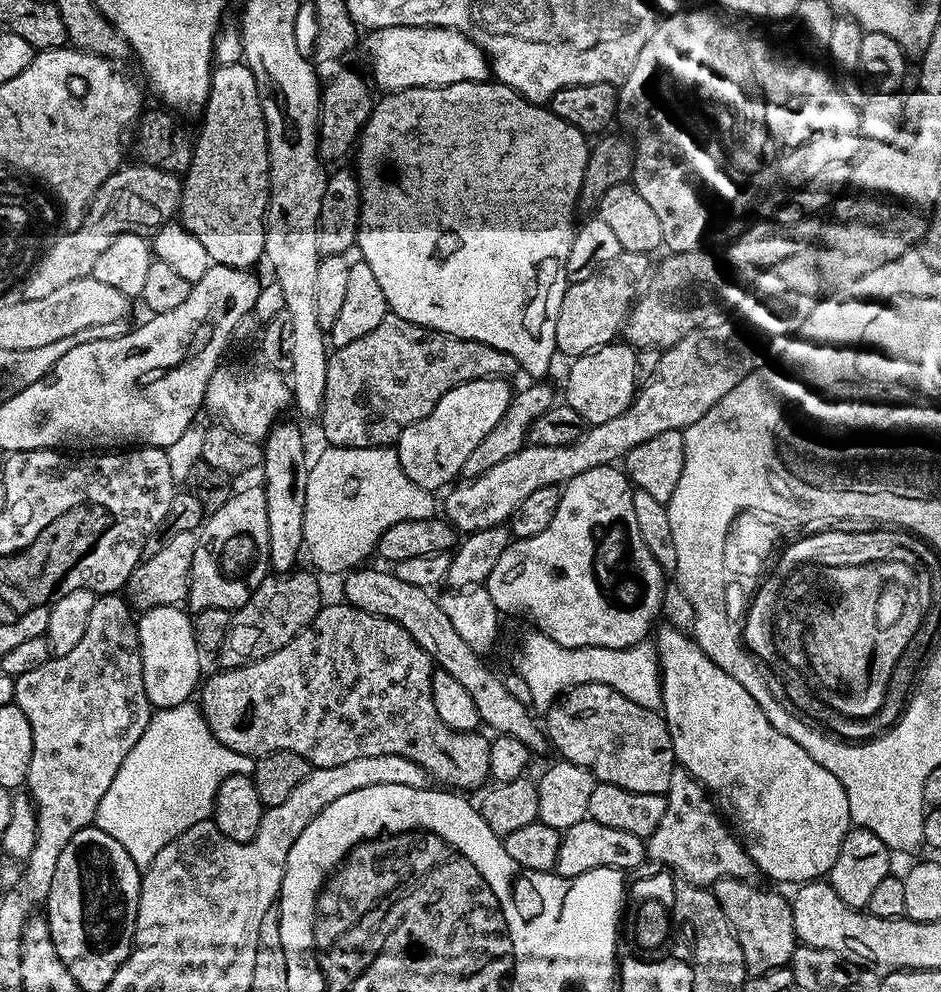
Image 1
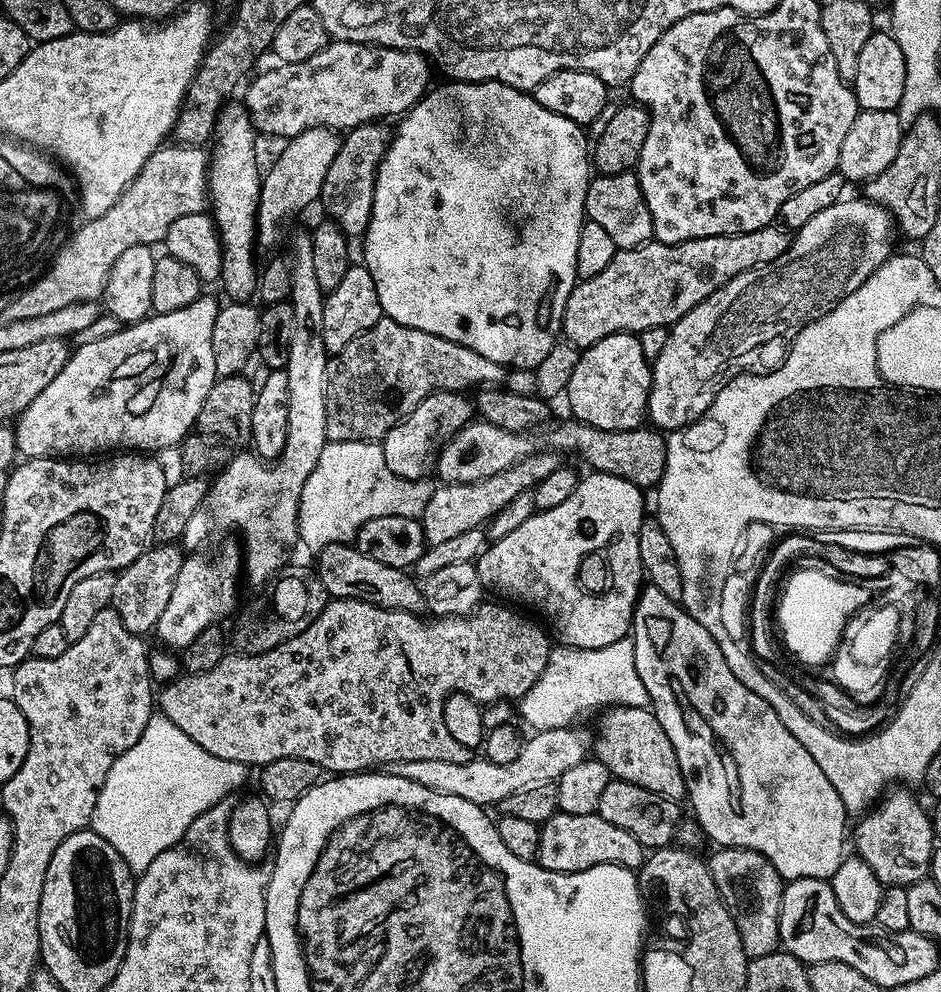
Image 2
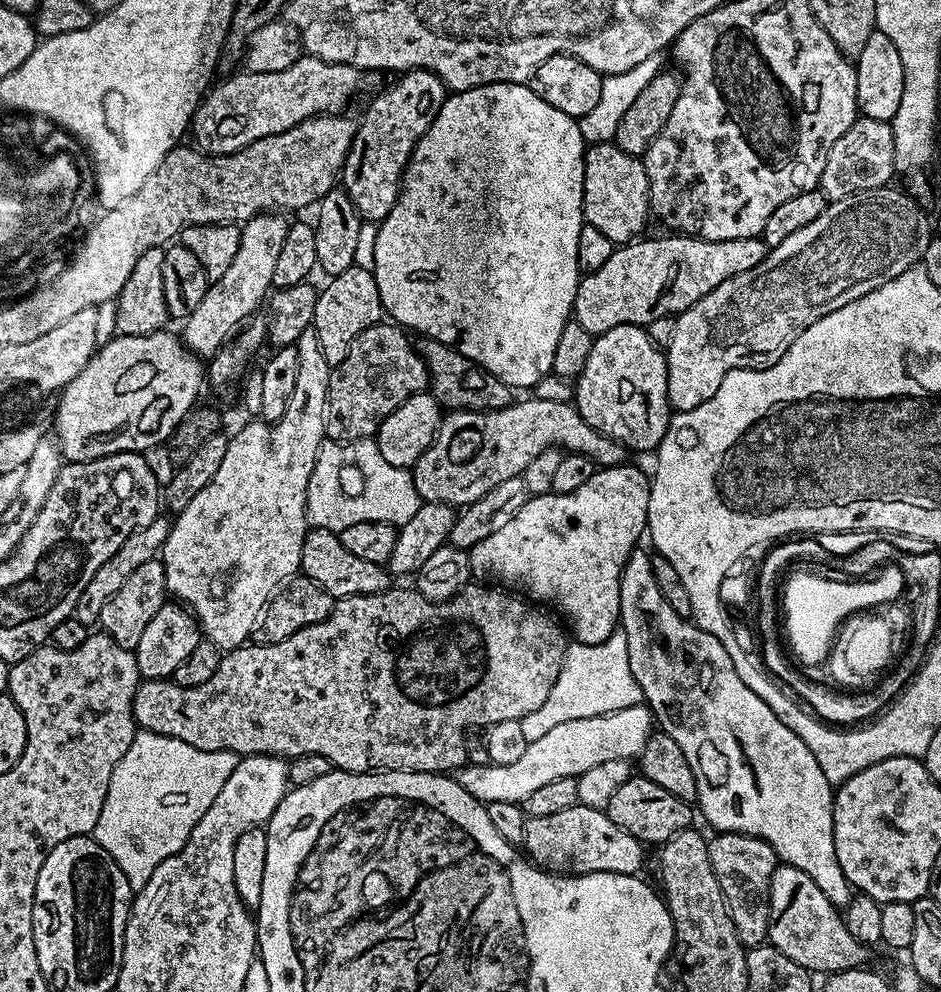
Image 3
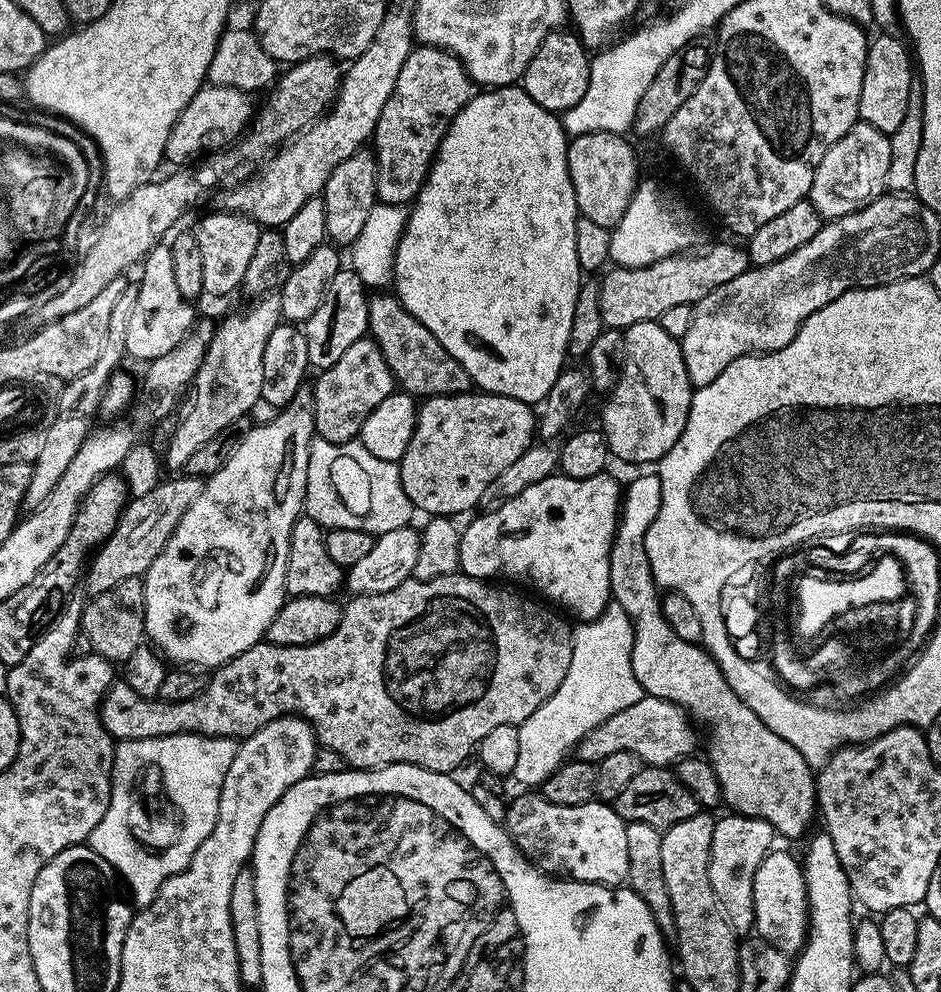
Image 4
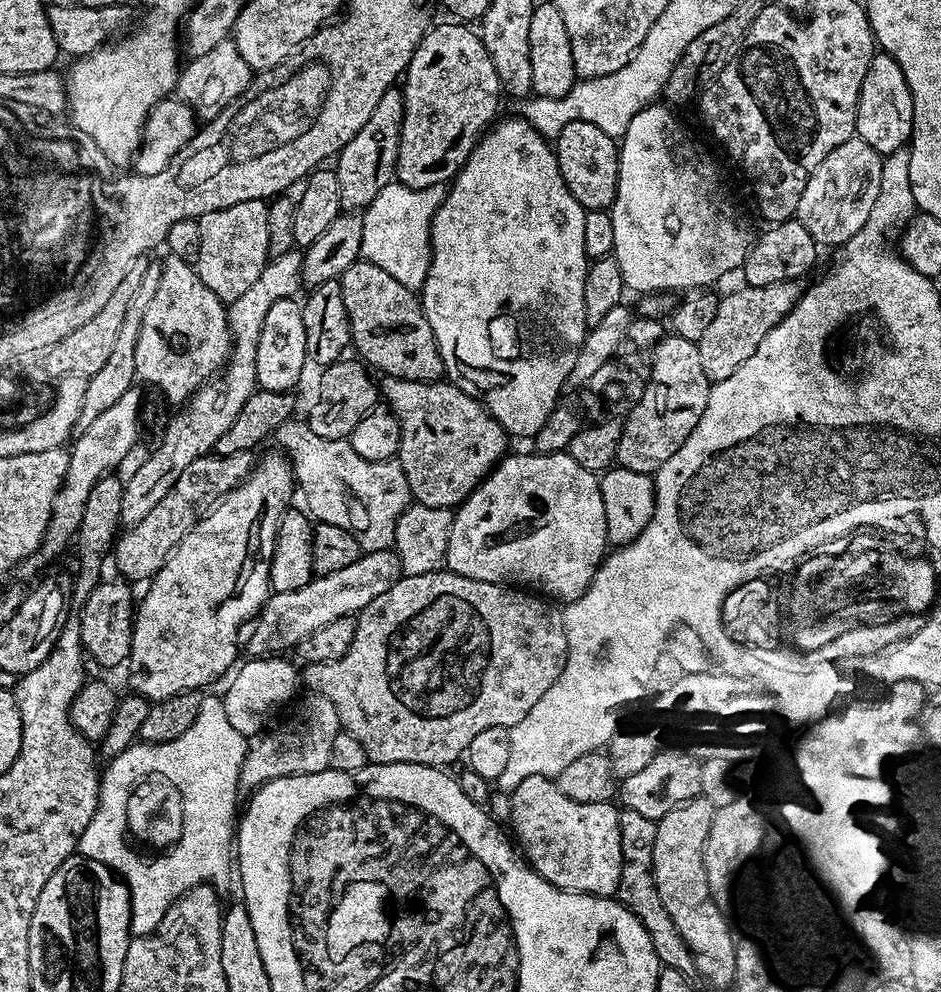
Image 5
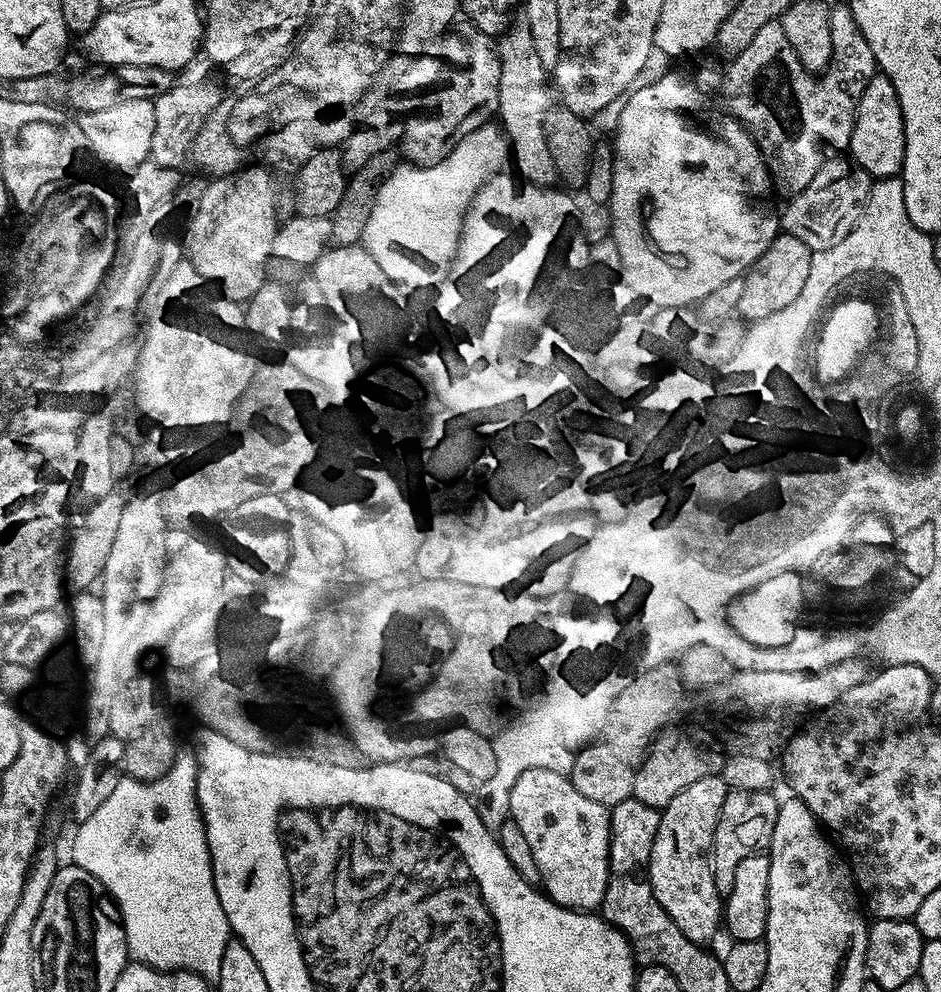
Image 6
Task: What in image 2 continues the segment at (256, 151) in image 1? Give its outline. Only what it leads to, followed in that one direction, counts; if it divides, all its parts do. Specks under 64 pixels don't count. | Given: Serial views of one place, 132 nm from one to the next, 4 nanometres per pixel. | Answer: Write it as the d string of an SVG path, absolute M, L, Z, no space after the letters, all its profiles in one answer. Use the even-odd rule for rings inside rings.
M230 102L224 106L219 114L215 137L216 146L209 159L208 192L210 210L223 246L219 281L231 301L247 303L257 293L259 283L256 224L262 168L258 166L256 154L258 133L243 103Z

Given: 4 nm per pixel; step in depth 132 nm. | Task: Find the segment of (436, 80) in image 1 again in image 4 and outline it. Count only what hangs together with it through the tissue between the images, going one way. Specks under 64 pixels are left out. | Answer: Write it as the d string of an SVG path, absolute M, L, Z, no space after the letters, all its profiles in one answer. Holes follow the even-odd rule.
M219 82L209 83L207 86L200 88L194 98L182 110L178 122L174 122L174 130L170 130L170 138L166 138L166 150L164 151L164 160L172 163L172 166L180 166L187 156L199 157L209 150L224 150L229 146L235 145L243 137L250 121L254 116L254 104L252 108L253 97L249 93L242 91L241 88L229 86Z

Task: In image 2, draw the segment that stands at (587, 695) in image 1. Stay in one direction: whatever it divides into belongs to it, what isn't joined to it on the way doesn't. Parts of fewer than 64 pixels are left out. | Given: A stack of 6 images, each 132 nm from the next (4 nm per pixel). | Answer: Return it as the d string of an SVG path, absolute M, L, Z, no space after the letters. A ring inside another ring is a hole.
M608 706L603 709L600 721L596 724L594 736L594 756L600 760L617 780L634 782L634 786L643 786L677 802L686 796L684 775L678 766L678 758L662 722L652 713L651 707L625 708Z

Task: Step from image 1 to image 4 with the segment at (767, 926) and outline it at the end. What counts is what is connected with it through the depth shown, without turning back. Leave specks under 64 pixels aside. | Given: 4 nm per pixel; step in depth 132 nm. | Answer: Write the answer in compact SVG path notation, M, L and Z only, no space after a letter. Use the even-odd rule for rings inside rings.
M727 814L720 816L714 826L714 838L710 838L710 886L714 886L716 901L728 919L737 937L744 938L755 929L754 922L754 874L762 866L762 858L773 851L772 839L777 839L776 829L762 818Z

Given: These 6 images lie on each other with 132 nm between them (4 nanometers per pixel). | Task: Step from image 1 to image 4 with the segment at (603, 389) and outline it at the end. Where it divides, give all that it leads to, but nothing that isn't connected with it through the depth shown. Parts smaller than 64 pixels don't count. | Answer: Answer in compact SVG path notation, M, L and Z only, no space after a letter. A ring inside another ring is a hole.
M659 320L634 322L634 326L623 329L626 359L618 372L618 379L607 393L608 401L604 404L604 424L602 431L608 440L608 450L613 457L625 460L628 464L655 465L682 438L682 430L686 426L686 418L690 414L693 386L690 374L686 374L686 362L680 349L680 341L670 338L666 330L662 330Z

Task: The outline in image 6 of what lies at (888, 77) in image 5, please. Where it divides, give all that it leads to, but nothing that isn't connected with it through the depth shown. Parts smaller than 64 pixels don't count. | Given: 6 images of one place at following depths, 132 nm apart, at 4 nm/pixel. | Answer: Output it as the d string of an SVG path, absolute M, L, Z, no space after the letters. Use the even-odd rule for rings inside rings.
M877 74L866 82L866 90L862 90L862 98L858 98L858 110L854 118L854 130L848 143L850 158L873 181L885 180L891 176L900 176L904 171L906 158L906 134L902 106L898 102L898 90L894 90L894 82L883 74Z

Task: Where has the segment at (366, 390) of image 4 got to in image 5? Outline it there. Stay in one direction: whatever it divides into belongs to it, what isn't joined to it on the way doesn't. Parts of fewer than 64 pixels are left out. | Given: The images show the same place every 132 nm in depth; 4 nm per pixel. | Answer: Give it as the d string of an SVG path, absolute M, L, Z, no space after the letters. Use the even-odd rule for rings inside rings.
M348 359L335 360L321 371L324 373L320 376L320 393L317 394L316 401L313 402L308 416L306 415L306 422L310 426L310 430L314 430L314 434L318 434L318 438L343 440L351 437L354 426L358 426L358 422L362 422L362 418L366 418L366 414L370 414L370 410L377 407L378 384L372 381L373 373L359 359Z

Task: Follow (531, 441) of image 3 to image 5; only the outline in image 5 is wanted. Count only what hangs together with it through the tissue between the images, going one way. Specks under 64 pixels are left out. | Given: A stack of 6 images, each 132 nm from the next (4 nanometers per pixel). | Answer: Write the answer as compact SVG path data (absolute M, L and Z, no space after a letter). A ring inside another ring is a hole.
M385 379L382 400L400 423L400 450L398 459L412 491L412 500L435 508L455 509L483 482L484 477L504 459L509 451L509 433L504 431L488 409L451 382L410 382Z

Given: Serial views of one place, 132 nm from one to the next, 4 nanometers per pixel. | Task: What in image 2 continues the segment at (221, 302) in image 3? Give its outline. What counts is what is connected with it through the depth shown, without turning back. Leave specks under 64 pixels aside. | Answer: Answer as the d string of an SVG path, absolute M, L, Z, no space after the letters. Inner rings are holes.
M330 128L302 130L302 134L285 143L288 145L277 154L272 169L263 173L256 224L256 243L261 249L274 247L283 238L288 219L319 201L326 170L330 170L330 162L334 162L334 154L338 154L340 141L341 137Z

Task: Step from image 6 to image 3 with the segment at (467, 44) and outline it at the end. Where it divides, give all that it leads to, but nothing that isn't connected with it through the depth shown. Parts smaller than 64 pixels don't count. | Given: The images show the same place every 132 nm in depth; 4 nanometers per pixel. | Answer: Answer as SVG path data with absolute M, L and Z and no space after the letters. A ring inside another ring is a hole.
M410 68L399 73L395 79L385 92L375 93L377 96L373 98L372 105L365 110L364 117L359 117L354 142L344 159L344 193L365 221L382 221L390 210L394 210L394 202L404 178L404 167L412 157L414 146L422 134L426 134L450 95L449 89L444 87L436 73L428 72L425 68Z

